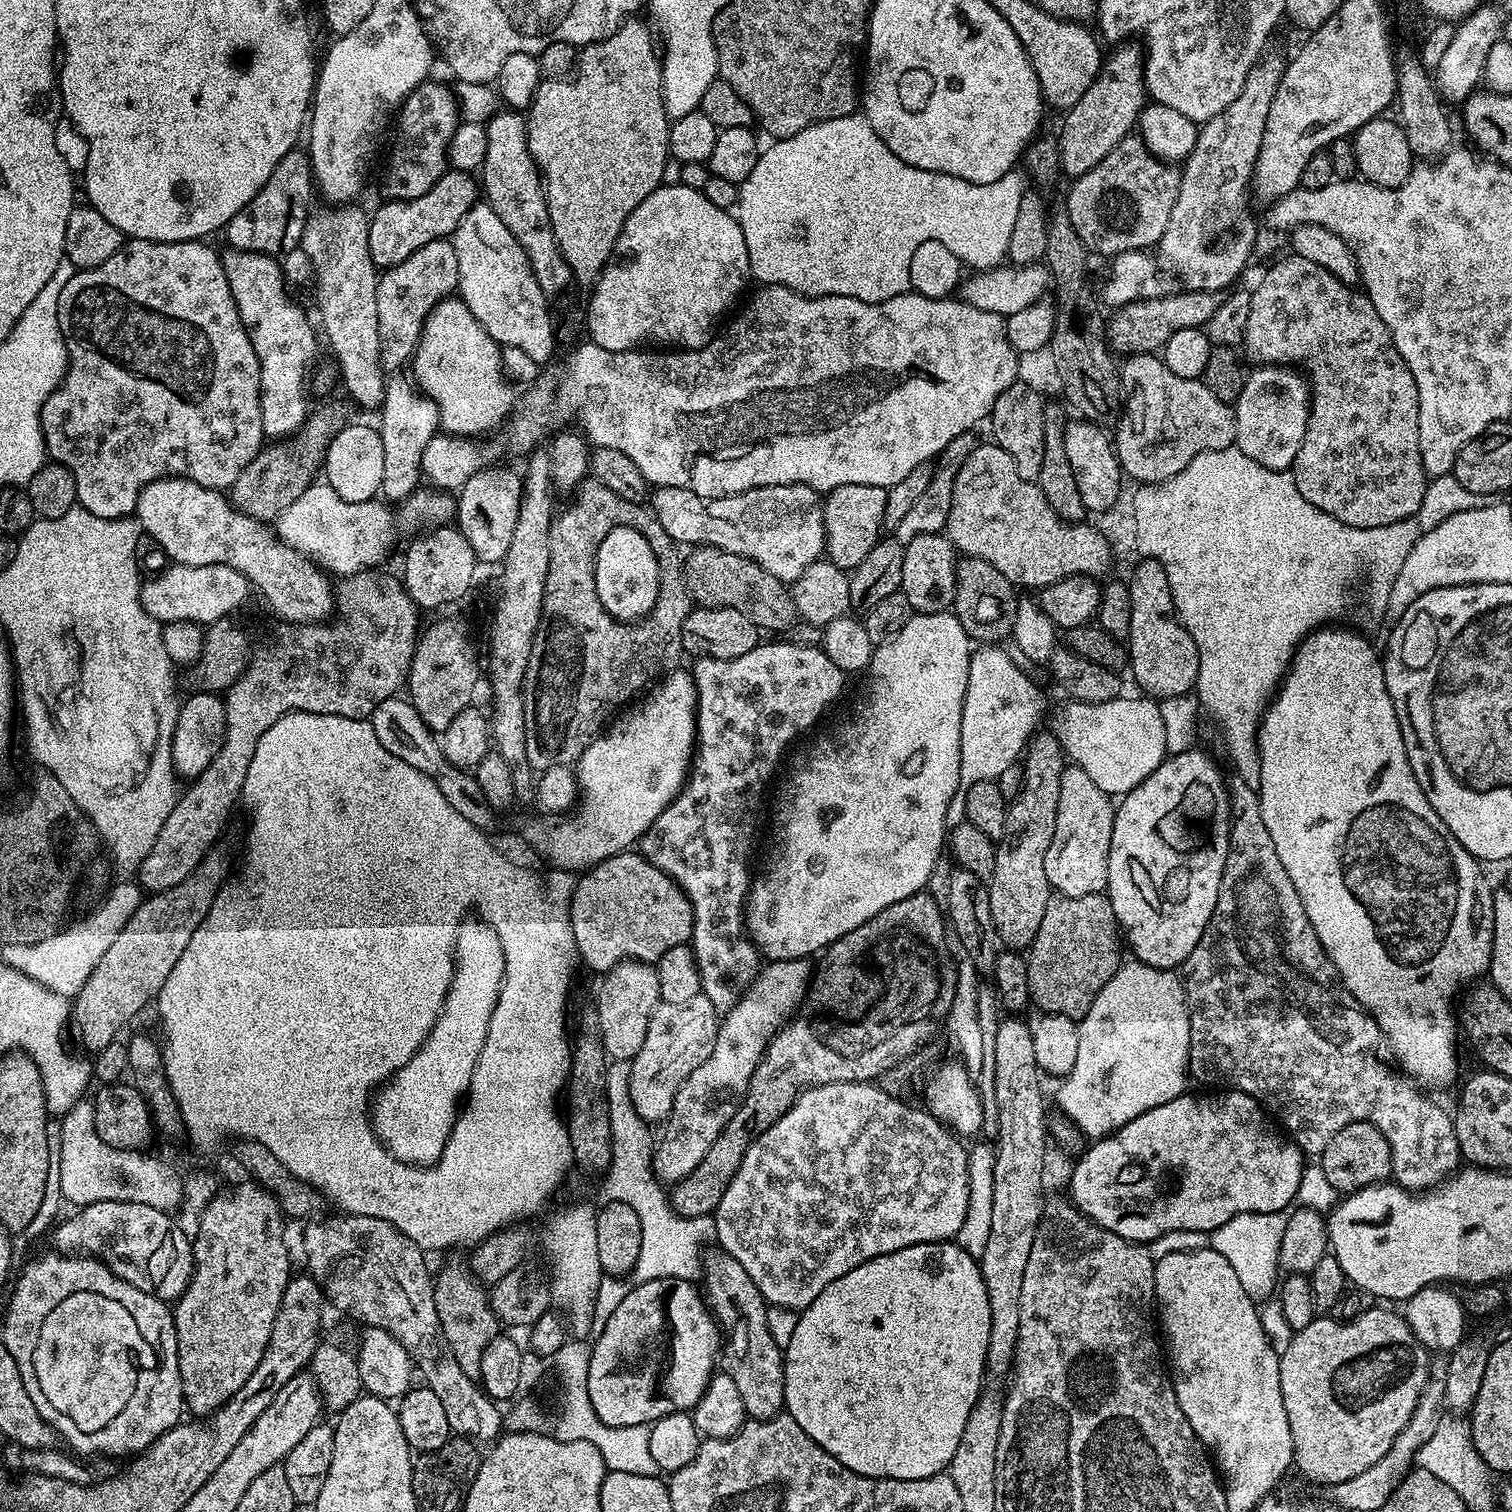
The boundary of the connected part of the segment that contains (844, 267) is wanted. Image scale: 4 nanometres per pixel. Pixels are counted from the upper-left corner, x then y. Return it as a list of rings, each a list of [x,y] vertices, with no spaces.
[[[862,114],[843,116],[842,118],[830,118],[817,124],[807,124],[796,135],[788,139],[776,140],[772,146],[767,146],[761,151],[755,166],[744,179],[738,190],[738,219],[743,226],[743,237],[746,239],[746,250],[750,257],[751,270],[749,275],[764,286],[781,285],[783,288],[792,289],[802,293],[804,296],[842,296],[858,298],[862,302],[871,304],[881,304],[895,296],[901,296],[903,292],[909,291],[908,275],[910,274],[910,258],[914,258],[914,250],[922,246],[922,242],[942,242],[950,254],[954,254],[960,259],[961,265],[972,267],[972,270],[987,270],[1001,267],[1005,263],[1008,247],[1010,246],[1010,234],[1014,230],[1014,221],[1018,214],[1018,202],[1022,202],[1026,191],[1026,184],[1016,177],[1015,171],[1008,172],[998,182],[986,182],[985,184],[975,184],[966,182],[957,176],[942,174],[934,170],[918,170],[882,142],[870,126],[870,122]]]

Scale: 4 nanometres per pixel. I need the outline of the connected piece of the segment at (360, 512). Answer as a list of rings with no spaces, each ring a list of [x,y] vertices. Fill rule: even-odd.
[[[314,482],[276,517],[274,531],[282,543],[307,556],[325,573],[336,578],[357,576],[362,571],[375,569],[375,564],[382,563],[392,548],[390,509],[379,499],[346,502],[346,498],[334,494],[327,482]]]

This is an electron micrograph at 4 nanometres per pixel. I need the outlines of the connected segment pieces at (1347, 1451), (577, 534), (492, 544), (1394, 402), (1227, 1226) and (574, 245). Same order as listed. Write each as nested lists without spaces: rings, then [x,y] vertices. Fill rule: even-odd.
[[[1373,1306],[1365,1310],[1361,1316],[1356,1316],[1352,1320],[1337,1320],[1335,1318],[1317,1318],[1310,1322],[1310,1326],[1295,1329],[1292,1333],[1292,1341],[1286,1347],[1284,1353],[1280,1354],[1280,1385],[1282,1386],[1282,1406],[1286,1406],[1286,1418],[1290,1422],[1290,1438],[1292,1439],[1292,1459],[1295,1471],[1300,1471],[1308,1480],[1313,1480],[1316,1484],[1327,1486],[1346,1482],[1346,1478],[1355,1478],[1357,1474],[1362,1474],[1390,1450],[1394,1438],[1410,1422],[1410,1414],[1414,1414],[1414,1406],[1418,1406],[1418,1398],[1422,1394],[1424,1387],[1428,1385],[1430,1375],[1430,1355],[1429,1349],[1423,1342],[1413,1334],[1412,1328],[1404,1320],[1399,1311],[1391,1312],[1391,1307]]]
[[[591,478],[585,479],[569,500],[572,501],[561,512],[559,509],[555,513],[552,522],[550,570],[546,570],[542,612],[534,634],[534,642],[530,646],[528,669],[524,675],[526,758],[533,770],[543,770],[563,764],[575,765],[586,750],[586,746],[590,746],[590,742],[595,740],[609,723],[613,715],[611,712],[619,704],[627,705],[629,703],[627,700],[635,692],[645,691],[644,684],[651,685],[659,681],[679,665],[676,663],[679,662],[680,656],[685,655],[682,630],[686,618],[694,607],[693,598],[688,592],[686,564],[682,559],[681,549],[676,541],[670,538],[670,534],[666,534],[655,512],[645,507],[643,503],[635,504],[614,494],[614,490],[606,490],[602,482]],[[618,526],[626,526],[641,532],[650,542],[650,550],[654,550],[654,558],[658,558],[660,563],[660,589],[656,601],[647,616],[639,622],[615,620],[604,609],[596,593],[594,570],[598,546],[602,546],[602,538],[606,538],[606,534],[610,534],[610,530]]]
[[[485,467],[483,472],[475,472],[458,489],[458,495],[455,497],[455,527],[459,528],[466,542],[470,542],[470,550],[474,550],[481,565],[499,565],[506,550],[510,550],[510,538],[514,538],[514,526],[518,522],[520,498],[524,494],[519,471],[511,472],[508,468],[492,467]]]
[[[1288,254],[1285,260],[1278,261],[1261,278],[1257,288],[1251,289],[1250,318],[1246,318],[1246,334],[1244,335],[1242,352],[1249,361],[1253,360],[1251,362],[1253,365],[1299,366],[1310,377],[1312,413],[1308,419],[1306,438],[1290,469],[1294,482],[1298,486],[1298,494],[1302,494],[1302,498],[1306,498],[1306,502],[1310,502],[1310,506],[1318,506],[1318,510],[1330,514],[1330,518],[1338,518],[1338,522],[1346,522],[1346,526],[1373,528],[1374,526],[1390,526],[1394,522],[1415,518],[1430,480],[1424,471],[1422,450],[1418,446],[1418,386],[1414,382],[1414,374],[1410,374],[1410,366],[1406,366],[1402,354],[1398,354],[1398,350],[1390,338],[1390,330],[1386,330],[1386,322],[1382,322],[1382,318],[1378,318],[1378,310],[1374,310],[1374,306],[1368,301],[1368,297],[1363,291],[1357,290],[1355,292],[1356,290],[1353,285],[1344,284],[1338,278],[1334,278],[1334,274],[1330,274],[1330,270],[1322,270],[1322,266],[1318,266],[1318,262],[1310,262],[1307,258]]]
[[[1287,1211],[1247,1212],[1230,1218],[1230,1222],[1218,1226],[1210,1234],[1210,1246],[1230,1262],[1234,1274],[1238,1274],[1238,1282],[1242,1282],[1242,1290],[1246,1290],[1252,1300],[1264,1302],[1277,1291],[1278,1250],[1287,1221]]]
[[[629,18],[610,38],[583,45],[578,52],[578,71],[567,78],[559,80],[541,79],[538,90],[532,99],[532,105],[526,110],[528,145],[530,146],[530,154],[534,158],[537,168],[540,169],[540,175],[544,182],[546,206],[550,214],[550,226],[554,230],[554,238],[558,242],[562,258],[570,266],[573,281],[577,285],[580,283],[585,290],[591,289],[595,285],[600,272],[612,259],[612,252],[616,249],[616,240],[622,234],[622,226],[626,222],[626,218],[630,218],[633,210],[655,188],[659,188],[665,183],[666,169],[669,167],[667,164],[670,164],[668,155],[670,117],[668,111],[664,109],[664,99],[662,98],[662,70],[664,66],[661,53],[658,51],[657,37],[654,35],[653,29],[647,23],[645,24],[640,21],[640,18]]]

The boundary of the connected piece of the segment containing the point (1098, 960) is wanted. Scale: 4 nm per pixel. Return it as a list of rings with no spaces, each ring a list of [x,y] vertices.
[[[1086,894],[1082,898],[1053,895],[1046,906],[1046,914],[1042,914],[1042,926],[1038,926],[1038,934],[1026,952],[1031,1003],[1037,1004],[1041,1013],[1084,1017],[1094,998],[1098,998],[1102,986],[1106,986],[1106,982],[1110,982],[1110,978],[1114,978],[1114,974],[1120,969],[1120,944],[1122,948],[1122,929],[1116,922],[1116,915],[1107,895]]]

